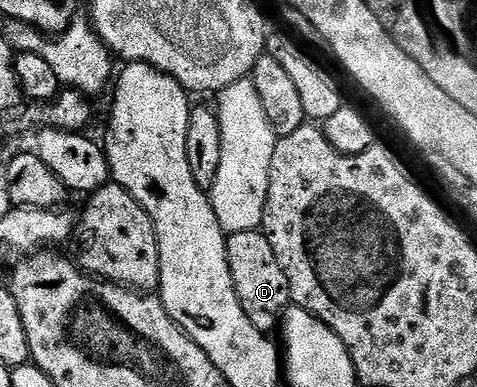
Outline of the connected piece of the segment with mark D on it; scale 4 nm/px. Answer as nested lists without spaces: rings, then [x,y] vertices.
[[[261,230],[230,233],[227,237],[227,257],[229,274],[233,274],[233,290],[237,290],[241,310],[245,310],[249,322],[253,322],[257,330],[274,333],[274,328],[276,331],[280,327],[283,314],[292,307],[292,303],[289,278],[285,278],[285,270],[281,270],[281,262],[277,262],[277,254],[273,254],[269,238]]]

